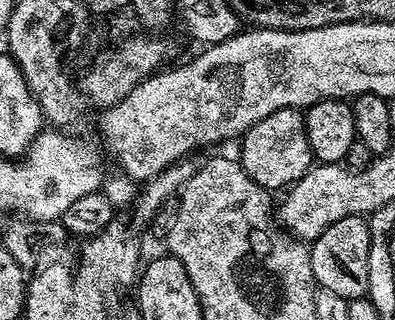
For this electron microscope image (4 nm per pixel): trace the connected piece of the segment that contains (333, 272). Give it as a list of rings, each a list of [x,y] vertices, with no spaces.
[[[362,216],[342,218],[342,222],[334,222],[330,230],[326,230],[317,240],[311,241],[312,273],[319,287],[334,290],[334,294],[342,294],[342,298],[362,300],[368,296],[368,279],[370,278],[370,242],[372,230],[369,221]]]

